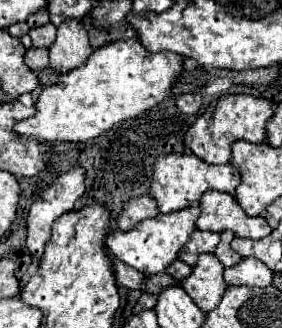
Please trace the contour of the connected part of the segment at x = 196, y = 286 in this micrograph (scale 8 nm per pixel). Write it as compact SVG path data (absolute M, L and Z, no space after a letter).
M202 254L196 266L192 268L192 274L180 280L180 286L194 300L194 304L200 306L200 310L210 312L218 306L226 290L222 272L224 272L224 266L214 254Z

